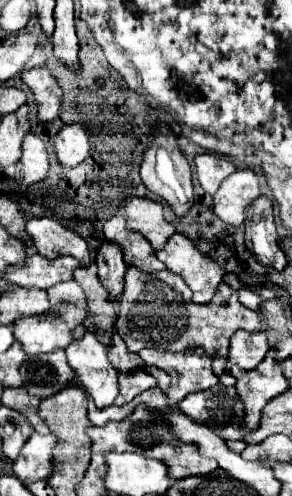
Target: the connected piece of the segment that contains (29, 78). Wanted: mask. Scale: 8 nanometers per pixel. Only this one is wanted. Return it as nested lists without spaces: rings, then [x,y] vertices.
[[[45,67],[29,69],[21,73],[21,81],[33,91],[35,103],[37,103],[37,117],[39,121],[55,121],[61,109],[61,95],[57,81],[51,77],[51,73]]]

